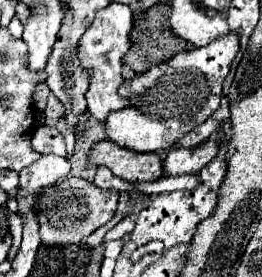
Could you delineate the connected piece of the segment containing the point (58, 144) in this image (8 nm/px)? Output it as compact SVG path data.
M37 126L33 132L33 148L39 154L57 154L57 156L65 156L65 142L59 136L56 127Z

